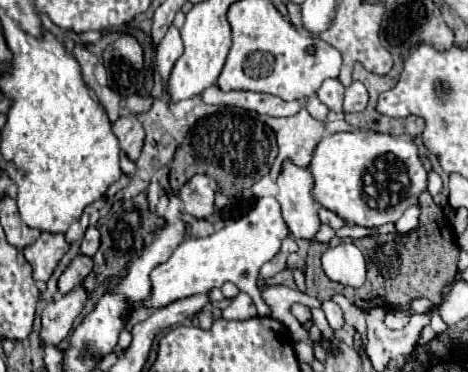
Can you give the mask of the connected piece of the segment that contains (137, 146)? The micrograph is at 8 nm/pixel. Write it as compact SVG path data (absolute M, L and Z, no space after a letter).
M135 115L119 117L113 123L113 133L119 139L119 147L123 151L127 151L129 159L135 161L143 149L143 141L145 141L145 131L143 131L143 125L139 123L139 119Z

